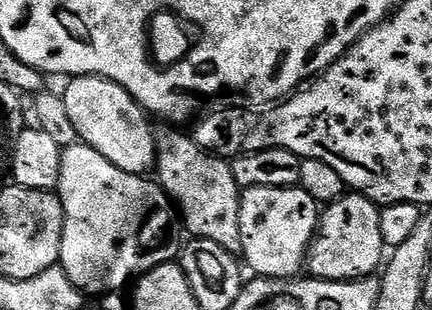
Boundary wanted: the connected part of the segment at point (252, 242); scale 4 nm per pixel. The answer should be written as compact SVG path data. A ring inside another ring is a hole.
M255 187L246 189L241 194L239 207L239 227L241 228L241 253L246 266L254 269L257 277L270 277L275 281L287 281L298 276L297 273L307 261L309 245L319 224L319 202L306 189L290 187Z

